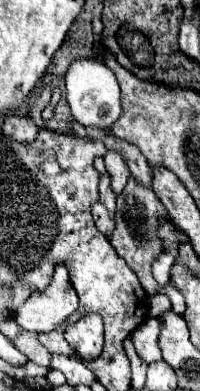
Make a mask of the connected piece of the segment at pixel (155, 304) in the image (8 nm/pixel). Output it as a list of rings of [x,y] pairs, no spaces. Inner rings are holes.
[[[156,295],[148,301],[148,315],[150,317],[158,317],[160,313],[164,313],[168,309],[170,309],[170,301],[166,295]]]

